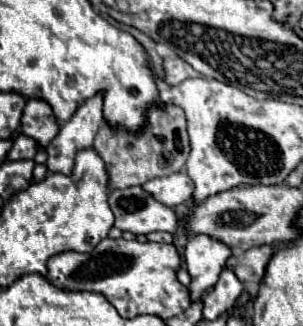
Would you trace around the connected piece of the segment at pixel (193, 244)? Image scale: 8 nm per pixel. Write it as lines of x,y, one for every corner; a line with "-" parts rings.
194,236
194,240
188,240
184,262
192,278
188,286
192,302
200,302
204,292
218,282
226,256
232,256
232,250
226,248
226,244
218,244
218,240
206,240
206,236

